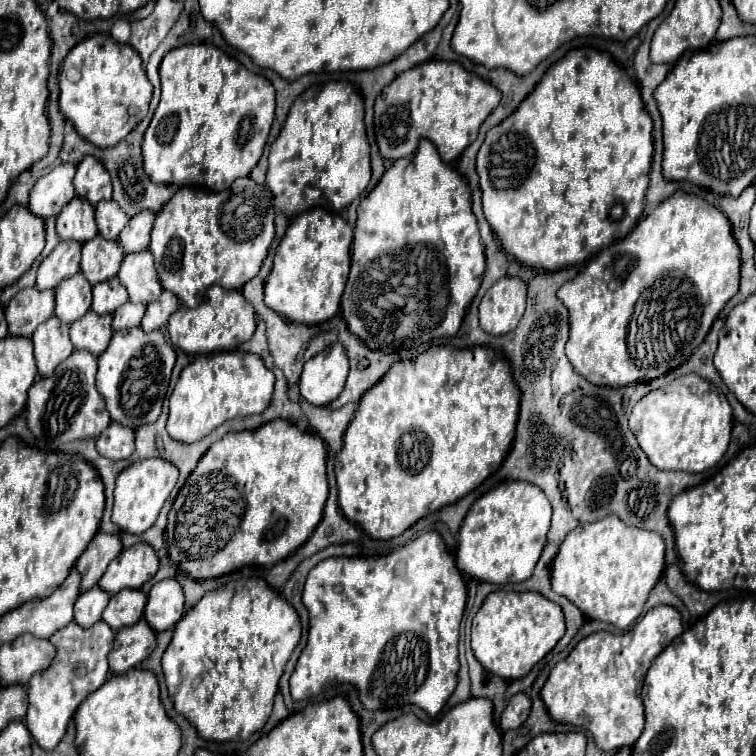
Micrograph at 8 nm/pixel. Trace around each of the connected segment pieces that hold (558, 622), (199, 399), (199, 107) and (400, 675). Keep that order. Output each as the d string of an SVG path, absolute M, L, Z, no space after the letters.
M492 592L472 622L472 650L478 662L504 680L524 678L564 636L564 612L538 592Z
M228 350L228 352L212 352L196 356L180 374L172 394L170 394L170 414L166 430L170 438L178 442L196 442L208 436L212 430L216 430L220 424L232 418L244 418L252 414L260 414L268 408L274 394L274 374L264 366L260 356L240 350Z
M201 42L170 50L160 64L162 98L144 134L144 170L156 184L198 184L210 192L230 188L236 178L248 176L264 152L274 122L274 86L248 72L238 60L218 47Z
M430 530L408 546L380 558L326 558L304 584L302 602L310 612L308 644L302 650L290 678L294 700L304 700L322 690L330 680L358 686L360 700L368 710L418 704L436 716L458 684L458 630L466 606L466 586L448 554L442 536Z

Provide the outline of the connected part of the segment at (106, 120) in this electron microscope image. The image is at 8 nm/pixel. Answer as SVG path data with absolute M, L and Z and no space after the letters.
M94 34L76 44L64 60L58 84L62 114L74 122L82 138L100 148L124 140L148 114L152 100L152 84L146 78L138 52L108 34Z

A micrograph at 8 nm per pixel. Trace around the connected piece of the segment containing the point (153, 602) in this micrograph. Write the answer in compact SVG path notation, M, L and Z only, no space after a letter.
M166 578L150 588L144 620L156 632L170 630L184 614L184 592L176 578Z

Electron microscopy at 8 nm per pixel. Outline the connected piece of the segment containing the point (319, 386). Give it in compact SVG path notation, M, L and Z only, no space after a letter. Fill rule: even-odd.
M340 342L330 344L320 354L308 360L300 378L300 394L310 404L330 404L344 390L350 372L346 346Z

